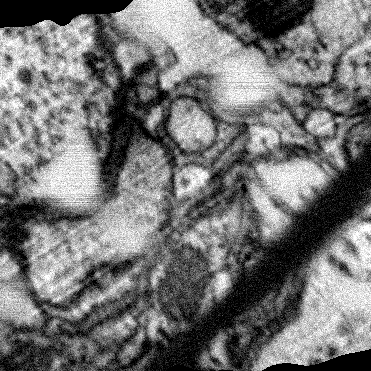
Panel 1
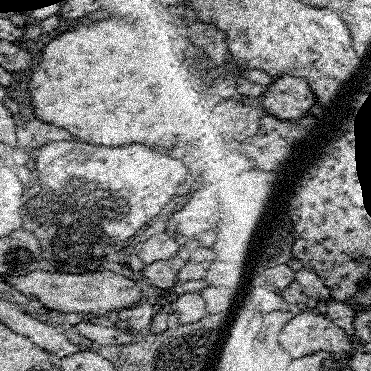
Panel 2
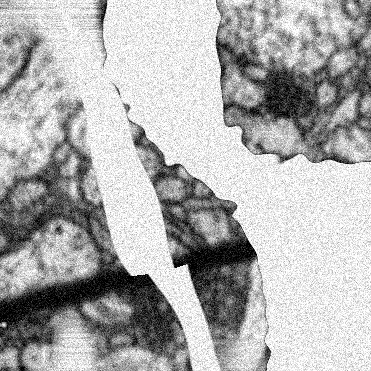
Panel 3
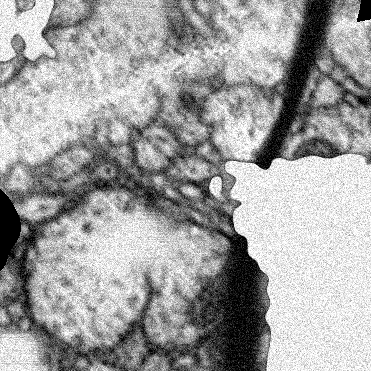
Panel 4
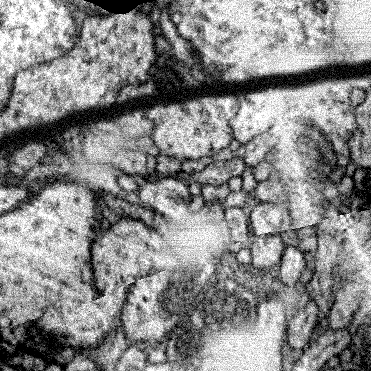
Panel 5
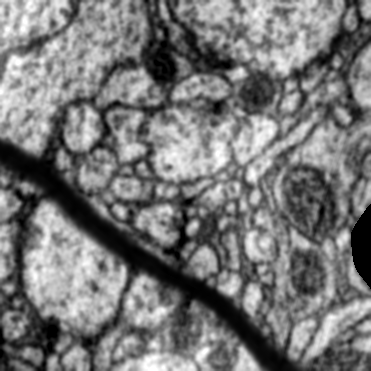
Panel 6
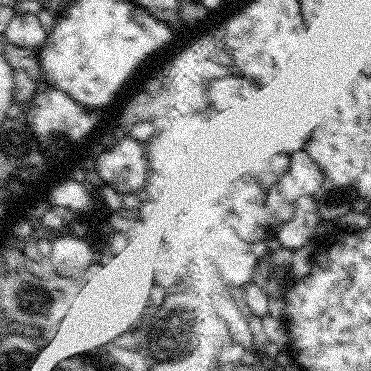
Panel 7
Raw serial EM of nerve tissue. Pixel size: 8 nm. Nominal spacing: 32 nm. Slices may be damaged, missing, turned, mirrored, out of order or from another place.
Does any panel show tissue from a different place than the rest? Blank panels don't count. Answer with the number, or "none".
1

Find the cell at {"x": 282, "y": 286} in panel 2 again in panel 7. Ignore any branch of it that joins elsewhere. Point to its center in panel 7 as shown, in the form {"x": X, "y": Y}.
{"x": 256, "y": 301}

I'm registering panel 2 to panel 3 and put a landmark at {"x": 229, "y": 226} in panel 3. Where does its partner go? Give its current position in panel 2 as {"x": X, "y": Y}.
{"x": 196, "y": 232}

